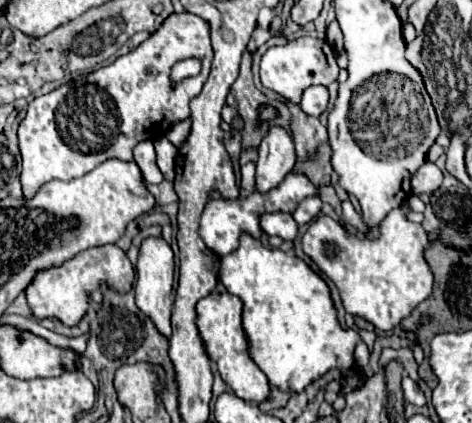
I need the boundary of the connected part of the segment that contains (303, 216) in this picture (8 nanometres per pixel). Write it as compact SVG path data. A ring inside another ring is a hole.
M308 196L308 198L298 202L298 208L294 210L292 216L298 224L306 224L318 216L320 208L322 208L322 200L318 196Z

